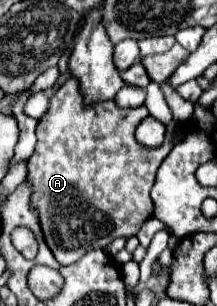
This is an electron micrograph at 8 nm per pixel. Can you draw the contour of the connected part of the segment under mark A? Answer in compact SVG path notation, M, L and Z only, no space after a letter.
M69 78L53 96L47 114L39 120L37 126L37 146L33 156L29 158L29 176L35 182L35 208L39 210L39 220L43 226L43 234L51 252L57 256L61 266L69 266L77 262L83 254L95 248L105 248L119 236L135 236L139 226L153 216L151 188L155 184L155 174L159 162L171 152L171 146L179 140L177 128L179 124L171 124L165 136L163 146L159 148L143 148L135 142L135 128L147 117L149 112L145 106L141 108L121 108L115 100L101 100L87 104L79 90L79 80Z

